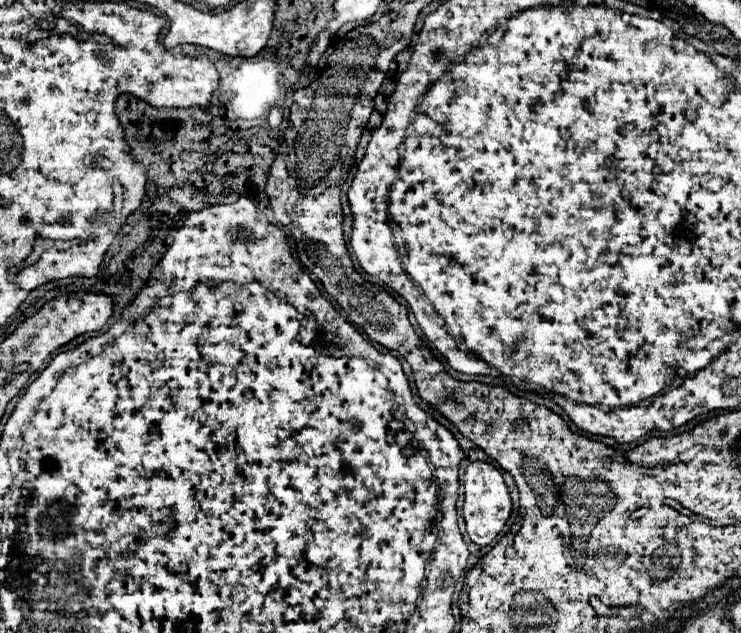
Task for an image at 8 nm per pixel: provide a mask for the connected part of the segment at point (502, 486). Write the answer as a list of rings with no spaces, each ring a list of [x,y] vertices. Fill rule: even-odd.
[[[471,462],[465,470],[463,480],[465,480],[463,514],[465,514],[465,522],[467,522],[467,536],[471,538],[471,542],[475,542],[479,546],[487,546],[503,530],[503,526],[513,510],[513,502],[511,502],[507,484],[503,480],[503,474],[493,464],[483,464],[483,462]]]

